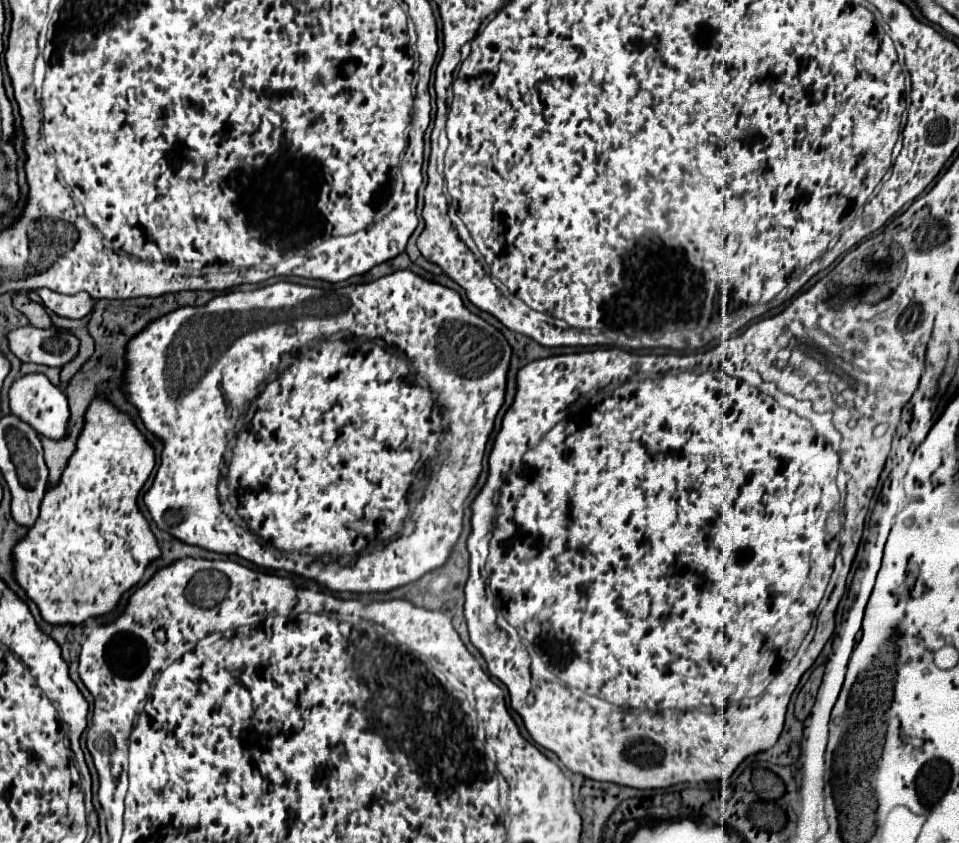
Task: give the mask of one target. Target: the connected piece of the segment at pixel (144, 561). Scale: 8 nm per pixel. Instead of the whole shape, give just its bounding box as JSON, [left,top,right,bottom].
[13,396,161,624]

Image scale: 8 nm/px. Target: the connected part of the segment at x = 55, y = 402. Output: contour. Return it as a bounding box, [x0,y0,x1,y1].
[9,374,69,440]

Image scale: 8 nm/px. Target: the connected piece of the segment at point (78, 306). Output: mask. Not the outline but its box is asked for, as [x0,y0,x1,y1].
[37,288,93,319]

